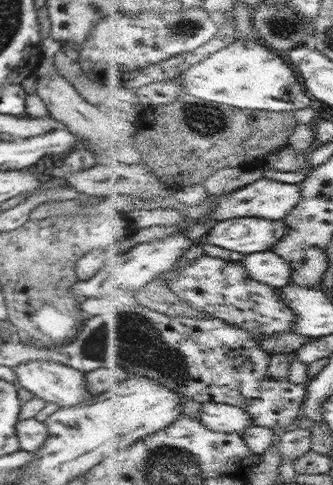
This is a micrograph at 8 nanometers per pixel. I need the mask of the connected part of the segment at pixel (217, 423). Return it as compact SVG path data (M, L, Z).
M217 402L203 405L203 410L199 412L199 418L211 430L229 434L237 432L243 435L248 426L256 424L255 418L241 406Z

